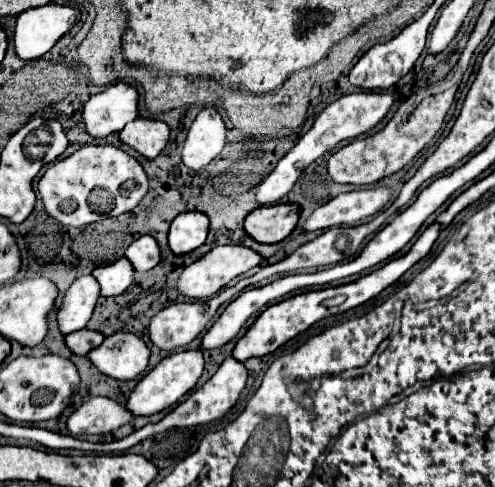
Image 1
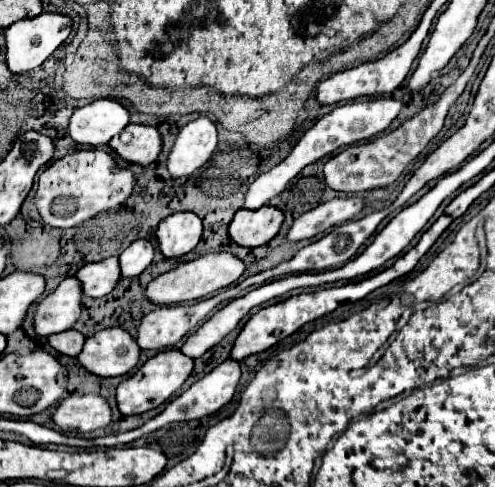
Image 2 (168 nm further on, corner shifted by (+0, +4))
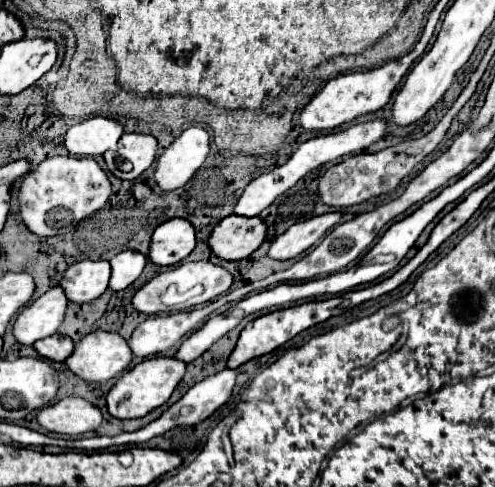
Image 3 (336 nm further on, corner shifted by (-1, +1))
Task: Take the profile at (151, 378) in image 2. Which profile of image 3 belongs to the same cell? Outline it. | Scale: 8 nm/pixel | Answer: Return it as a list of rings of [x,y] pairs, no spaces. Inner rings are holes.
[[[149,358],[149,360],[143,360],[133,370],[125,372],[115,382],[115,386],[107,392],[105,400],[107,400],[109,414],[115,416],[115,418],[121,418],[121,420],[145,416],[147,412],[159,408],[171,396],[171,392],[181,382],[183,374],[185,374],[185,364],[177,362],[175,358]],[[125,396],[129,396],[129,400]]]

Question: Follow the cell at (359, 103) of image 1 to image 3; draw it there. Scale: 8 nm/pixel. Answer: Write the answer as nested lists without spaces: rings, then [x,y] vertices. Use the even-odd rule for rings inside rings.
[[[371,120],[371,122],[365,122],[365,124],[349,126],[343,132],[331,132],[331,134],[315,136],[315,138],[303,142],[283,166],[279,166],[279,168],[275,168],[275,170],[271,170],[267,174],[261,174],[259,178],[249,182],[249,186],[243,192],[243,196],[235,204],[235,214],[237,216],[249,216],[249,218],[251,216],[259,216],[261,210],[265,210],[285,190],[295,186],[307,172],[311,172],[311,170],[315,170],[315,168],[319,168],[319,166],[323,166],[327,162],[335,162],[335,160],[343,158],[345,154],[351,154],[351,152],[357,152],[357,150],[365,150],[367,146],[371,146],[373,142],[383,138],[385,128],[387,128],[385,120]]]

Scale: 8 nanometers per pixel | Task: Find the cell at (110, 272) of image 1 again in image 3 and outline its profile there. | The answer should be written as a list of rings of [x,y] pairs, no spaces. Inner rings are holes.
[[[103,260],[75,262],[67,268],[63,278],[59,280],[59,286],[65,290],[67,300],[77,304],[99,298],[107,290],[107,284],[109,284],[109,262]]]

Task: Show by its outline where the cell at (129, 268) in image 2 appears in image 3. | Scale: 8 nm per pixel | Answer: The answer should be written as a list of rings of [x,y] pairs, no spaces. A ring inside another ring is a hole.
[[[125,250],[117,254],[109,264],[111,264],[109,290],[117,292],[117,290],[125,290],[139,278],[139,274],[147,264],[147,258],[135,250]]]

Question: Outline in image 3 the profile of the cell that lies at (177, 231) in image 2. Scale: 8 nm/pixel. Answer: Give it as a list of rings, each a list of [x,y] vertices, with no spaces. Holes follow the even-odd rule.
[[[171,218],[159,224],[151,238],[149,260],[157,266],[173,266],[195,248],[195,230],[185,218]]]

